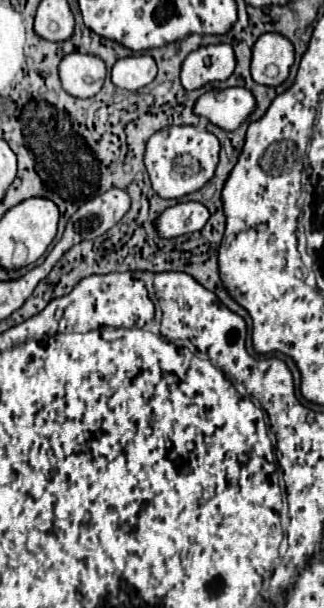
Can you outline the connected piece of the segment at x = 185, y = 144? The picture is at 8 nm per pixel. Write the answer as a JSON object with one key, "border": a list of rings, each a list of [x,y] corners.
{"border":[[[167,126],[153,134],[145,150],[145,166],[153,184],[153,190],[161,198],[183,198],[201,186],[205,186],[213,174],[219,160],[219,140],[207,130],[195,126]]]}

